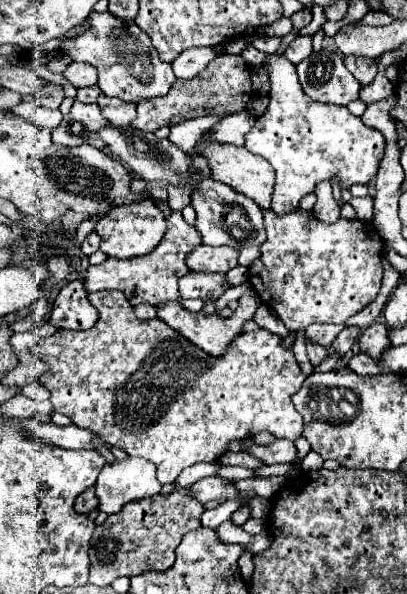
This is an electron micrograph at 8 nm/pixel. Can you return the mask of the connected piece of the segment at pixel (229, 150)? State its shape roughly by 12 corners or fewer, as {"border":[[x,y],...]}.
{"border":[[197,142],[211,174],[271,206],[275,172],[243,146]]}

